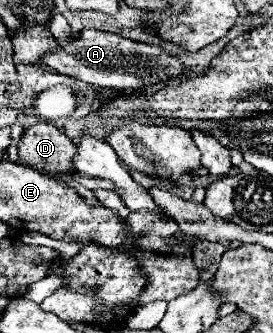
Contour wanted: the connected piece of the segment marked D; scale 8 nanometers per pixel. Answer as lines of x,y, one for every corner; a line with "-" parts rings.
39,120
27,128
17,142
21,160
39,172
47,172
61,180
65,174
75,170
73,156
77,152
75,144
67,138
63,130
55,124

